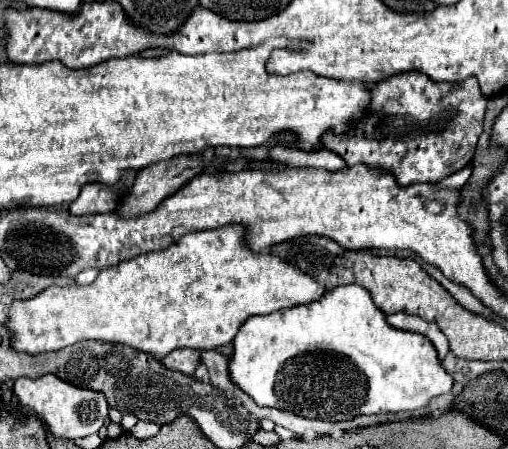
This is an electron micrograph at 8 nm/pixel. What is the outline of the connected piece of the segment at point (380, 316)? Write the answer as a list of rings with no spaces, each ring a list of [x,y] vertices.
[[[341,285],[319,301],[277,311],[271,315],[247,317],[233,339],[229,379],[241,387],[257,405],[291,411],[309,419],[345,421],[371,413],[413,413],[433,397],[451,391],[453,379],[437,359],[437,351],[425,335],[395,329],[361,285]]]

